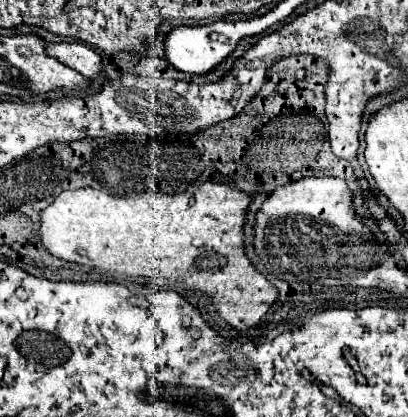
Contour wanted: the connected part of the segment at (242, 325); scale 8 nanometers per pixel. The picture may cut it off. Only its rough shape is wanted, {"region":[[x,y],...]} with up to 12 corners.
{"region":[[67,190],[41,212],[53,256],[175,276],[235,330],[279,290],[245,254],[251,194]]}

